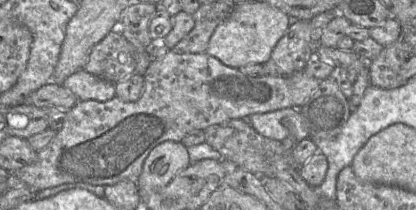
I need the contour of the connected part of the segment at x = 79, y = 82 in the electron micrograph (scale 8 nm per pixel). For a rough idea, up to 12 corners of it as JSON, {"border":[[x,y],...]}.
{"border":[[85,69],[63,86],[79,101],[108,101],[116,85]]}

